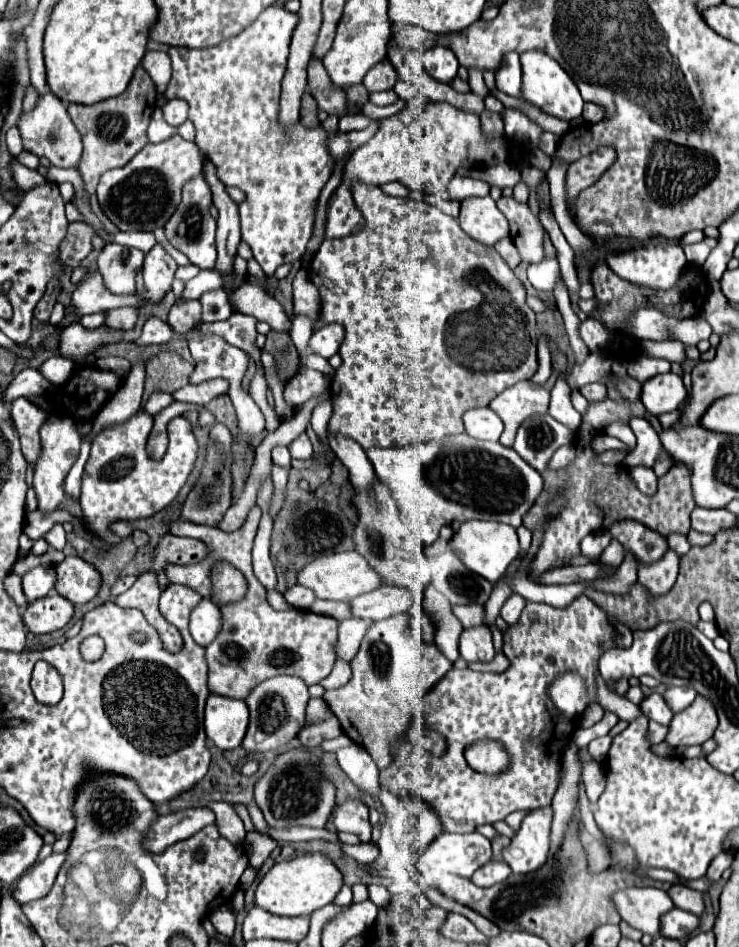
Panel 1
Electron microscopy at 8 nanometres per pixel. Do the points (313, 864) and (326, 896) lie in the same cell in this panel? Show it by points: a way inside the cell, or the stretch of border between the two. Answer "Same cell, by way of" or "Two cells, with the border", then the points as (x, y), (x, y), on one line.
Same cell, by way of (314, 882)

